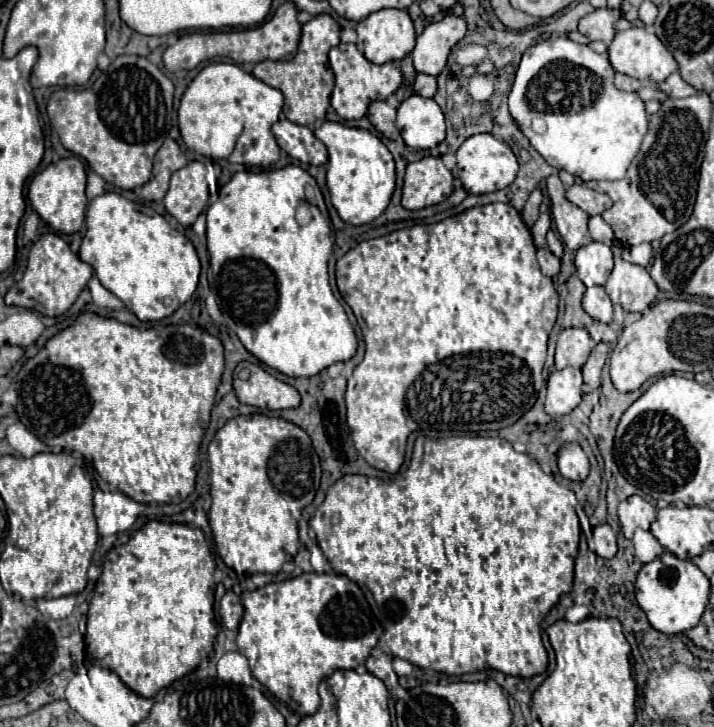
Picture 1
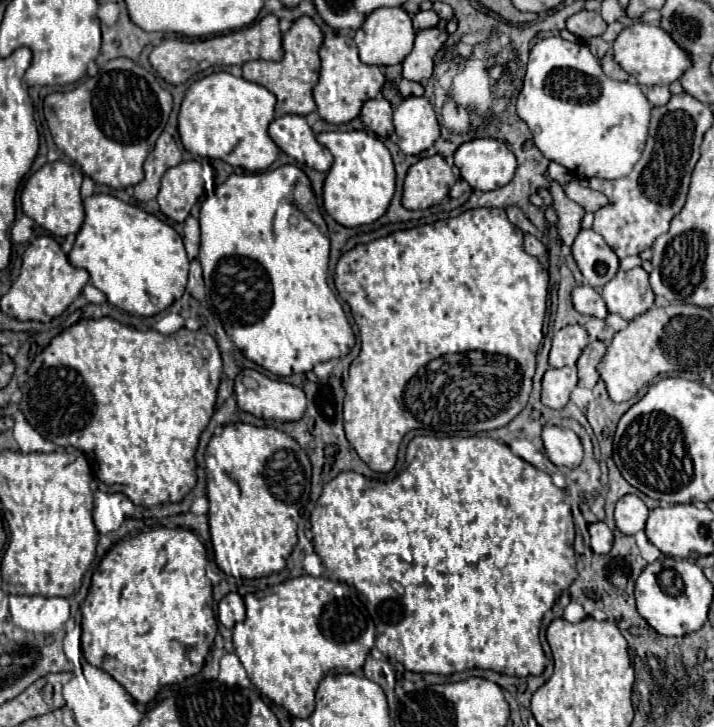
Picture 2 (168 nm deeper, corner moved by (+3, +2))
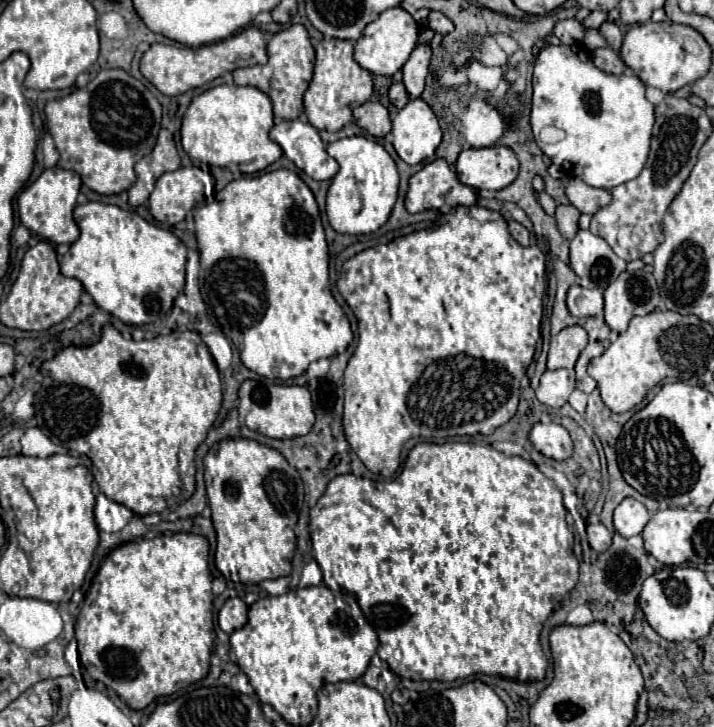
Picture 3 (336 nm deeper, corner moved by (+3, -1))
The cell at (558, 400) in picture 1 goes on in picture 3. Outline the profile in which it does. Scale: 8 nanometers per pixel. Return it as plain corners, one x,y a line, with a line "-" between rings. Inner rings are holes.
569,369
545,371
537,387
537,399
547,407
563,407
575,389
575,375

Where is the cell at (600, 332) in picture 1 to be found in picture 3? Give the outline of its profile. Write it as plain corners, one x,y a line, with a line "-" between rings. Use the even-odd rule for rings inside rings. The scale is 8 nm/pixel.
589,317
587,323
583,325
585,331
589,333
591,341
607,341
609,339
609,325
603,321
603,317

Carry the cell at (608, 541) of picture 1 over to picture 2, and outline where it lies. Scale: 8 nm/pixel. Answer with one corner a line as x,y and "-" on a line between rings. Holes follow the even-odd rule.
595,522
589,524
589,534
591,534
591,548
597,554
607,554
613,546
613,534
607,528
605,522

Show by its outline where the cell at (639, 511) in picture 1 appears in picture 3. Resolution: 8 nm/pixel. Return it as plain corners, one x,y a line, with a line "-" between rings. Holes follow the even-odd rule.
623,499
615,513
613,513
613,523
617,533
621,533
623,537
633,537
639,535
643,531
643,527
649,521
649,511
643,503
635,501
635,499

